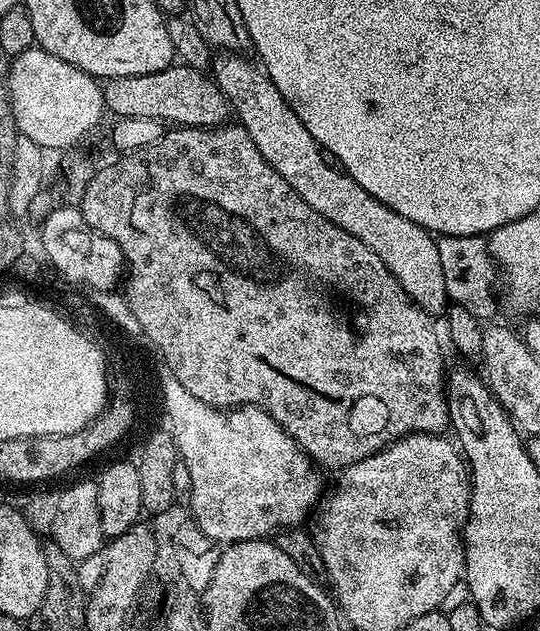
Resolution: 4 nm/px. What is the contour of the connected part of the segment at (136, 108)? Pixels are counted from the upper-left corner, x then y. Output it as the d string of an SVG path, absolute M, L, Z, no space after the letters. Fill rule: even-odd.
M172 65L157 73L108 79L102 84L103 106L115 117L158 119L175 127L222 127L228 122L229 104L210 74L197 68Z

